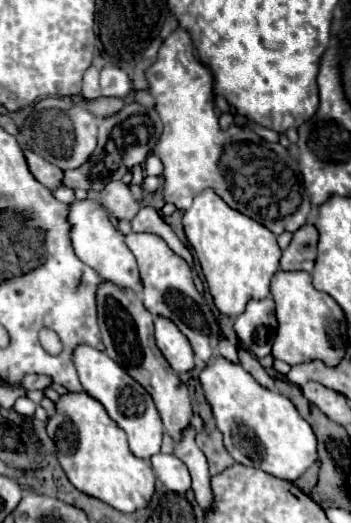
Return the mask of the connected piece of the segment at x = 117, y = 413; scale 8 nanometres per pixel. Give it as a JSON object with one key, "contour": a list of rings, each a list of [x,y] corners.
{"contour":[[[80,345],[74,351],[74,365],[80,375],[80,383],[84,387],[84,393],[100,401],[110,415],[110,419],[126,433],[130,451],[140,457],[140,459],[150,459],[152,455],[160,453],[162,445],[162,435],[164,435],[164,425],[160,421],[160,415],[156,411],[156,405],[148,391],[136,383],[124,369],[120,369],[106,353],[90,347],[90,345]]]}

